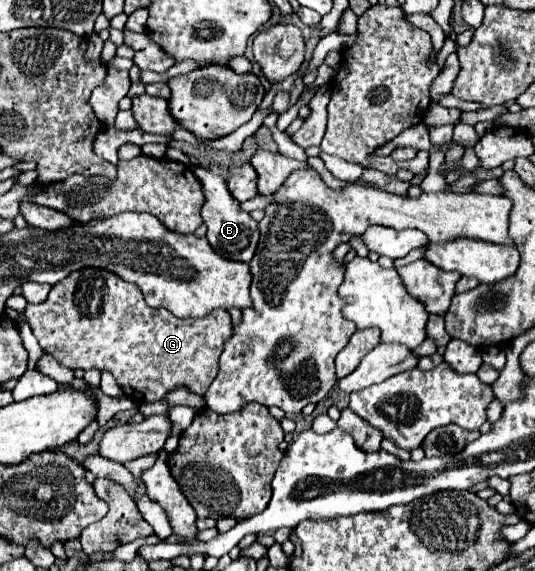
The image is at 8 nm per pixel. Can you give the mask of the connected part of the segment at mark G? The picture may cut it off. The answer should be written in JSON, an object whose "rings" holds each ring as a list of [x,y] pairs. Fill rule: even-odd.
{"rings":[[[81,269],[53,285],[45,303],[27,305],[25,317],[39,345],[57,357],[69,369],[107,369],[117,379],[123,395],[139,403],[165,401],[175,387],[187,387],[195,395],[203,395],[219,369],[219,355],[225,339],[231,335],[231,317],[227,311],[211,311],[203,319],[179,319],[167,309],[153,309],[143,301],[137,285],[123,281],[115,273],[103,269]]]}

